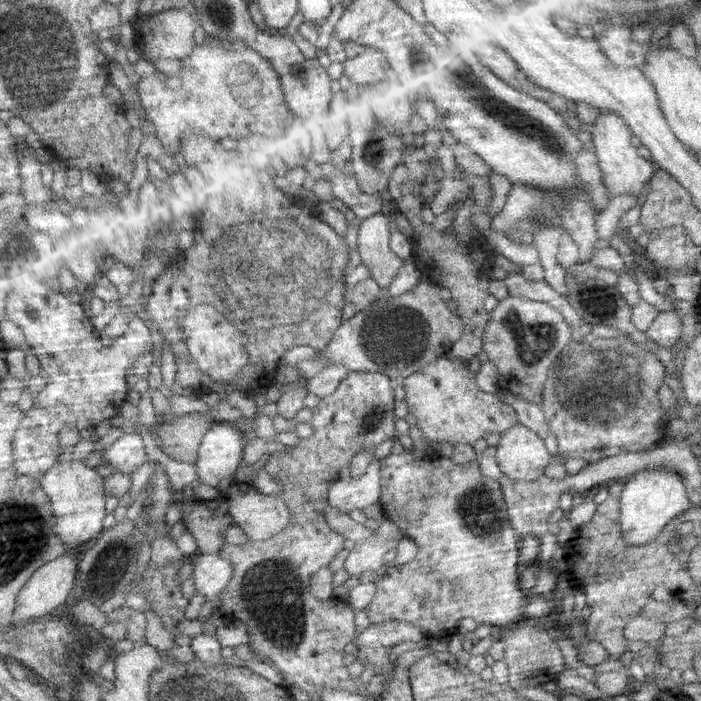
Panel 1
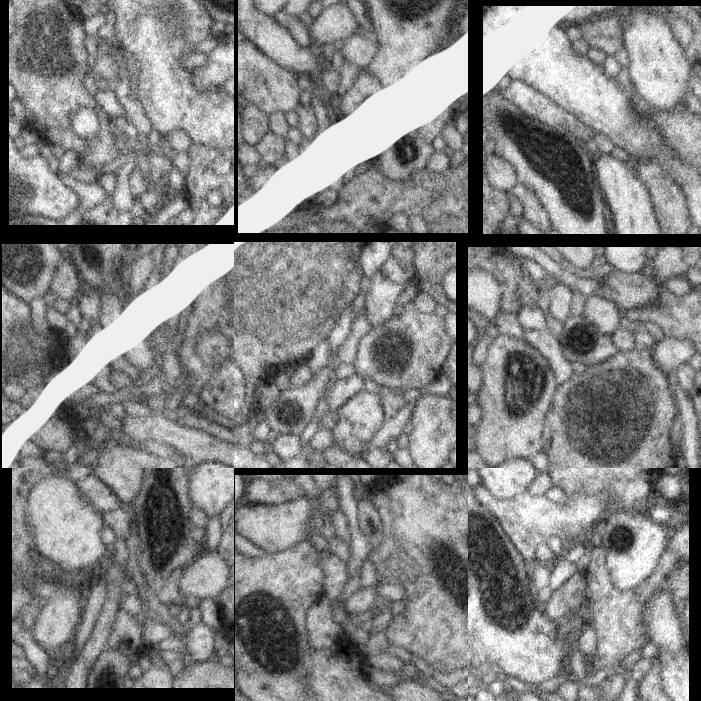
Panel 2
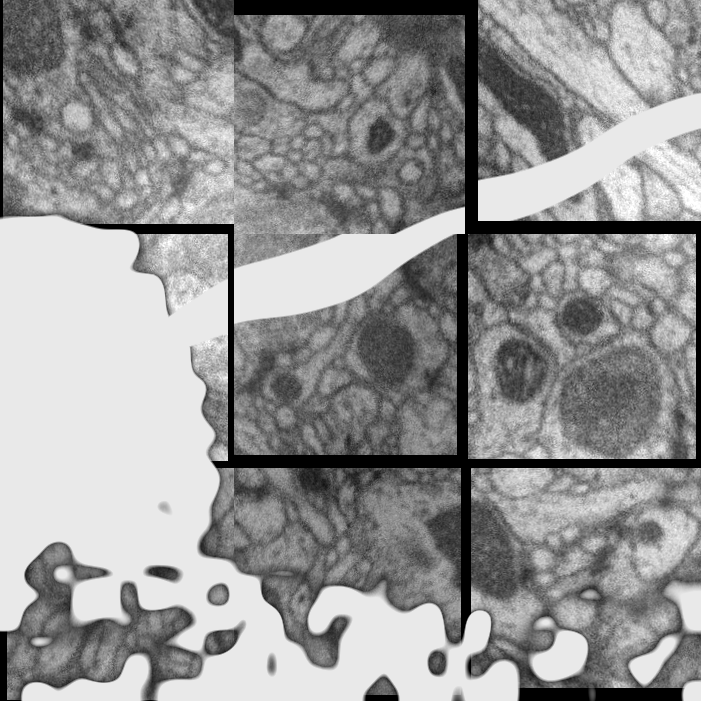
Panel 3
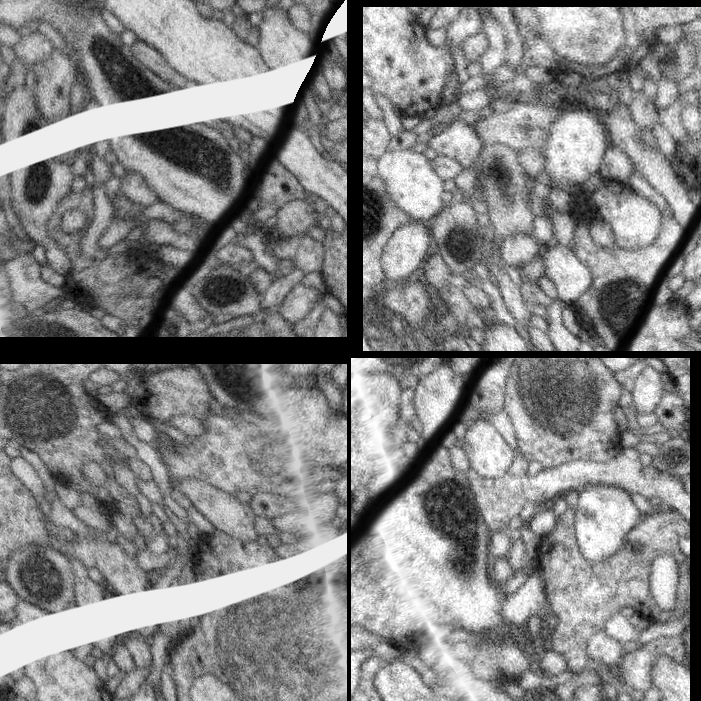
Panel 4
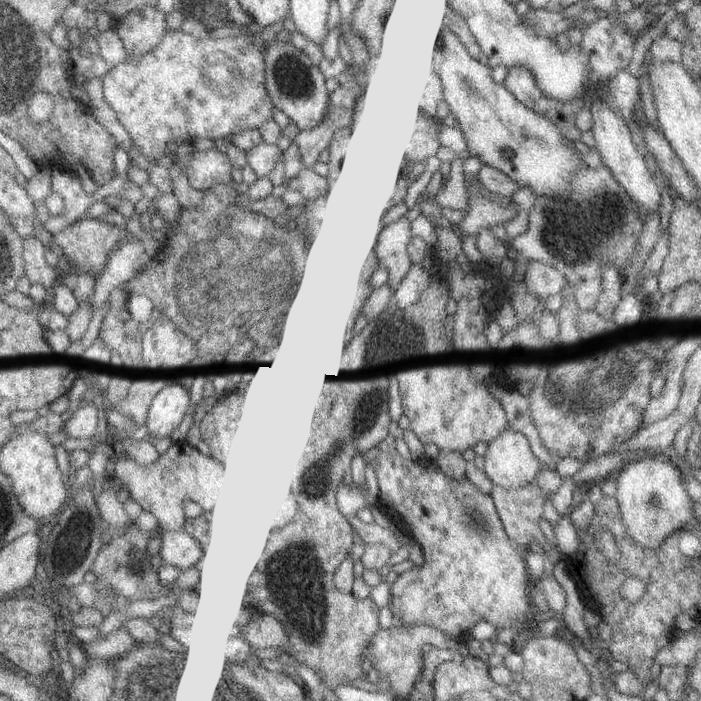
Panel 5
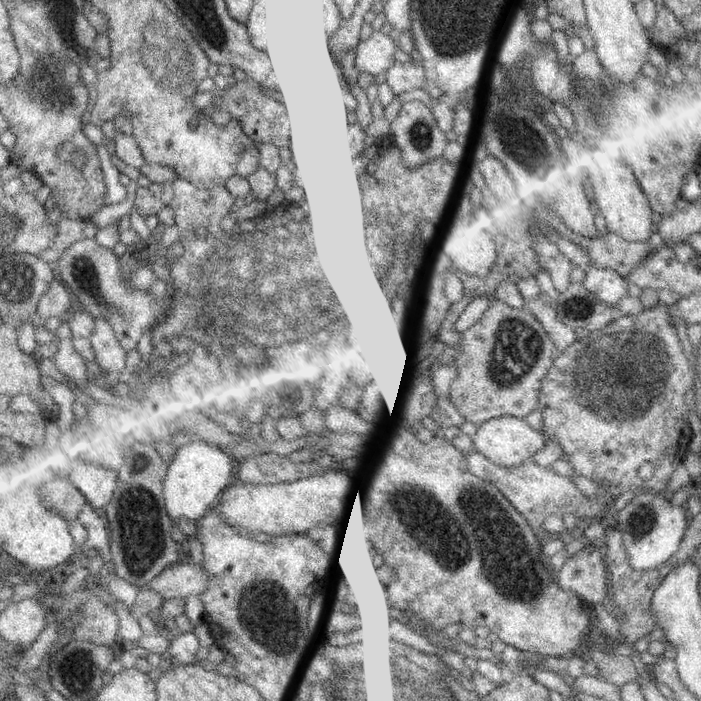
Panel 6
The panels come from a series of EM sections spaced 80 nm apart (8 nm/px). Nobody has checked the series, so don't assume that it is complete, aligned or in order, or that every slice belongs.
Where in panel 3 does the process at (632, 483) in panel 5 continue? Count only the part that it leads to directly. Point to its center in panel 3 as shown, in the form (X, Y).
(665, 535)

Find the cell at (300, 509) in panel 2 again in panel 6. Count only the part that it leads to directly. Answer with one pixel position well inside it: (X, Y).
(292, 508)

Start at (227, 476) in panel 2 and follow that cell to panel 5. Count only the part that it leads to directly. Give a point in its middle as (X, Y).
(169, 409)

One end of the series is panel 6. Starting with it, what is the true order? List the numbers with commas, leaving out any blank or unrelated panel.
6, 2, 3, 4, 1, 5

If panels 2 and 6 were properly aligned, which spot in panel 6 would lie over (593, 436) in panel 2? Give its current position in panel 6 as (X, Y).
(597, 398)

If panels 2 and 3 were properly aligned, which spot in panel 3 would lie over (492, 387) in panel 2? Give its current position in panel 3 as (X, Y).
(486, 389)

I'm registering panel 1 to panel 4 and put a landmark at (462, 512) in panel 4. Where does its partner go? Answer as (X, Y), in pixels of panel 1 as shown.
(494, 516)

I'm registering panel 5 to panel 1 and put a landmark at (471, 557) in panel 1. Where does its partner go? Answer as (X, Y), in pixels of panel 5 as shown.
(481, 566)

